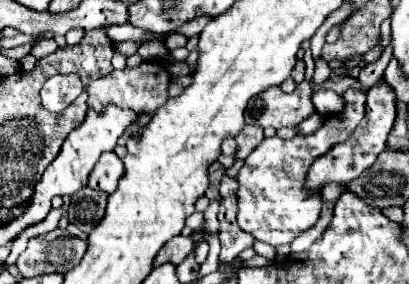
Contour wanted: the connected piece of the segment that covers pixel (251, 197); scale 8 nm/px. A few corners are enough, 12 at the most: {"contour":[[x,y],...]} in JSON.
{"contour":[[349,89],[335,127],[263,139],[237,173],[241,229],[289,245],[321,215],[301,181],[349,137],[365,95]]}

